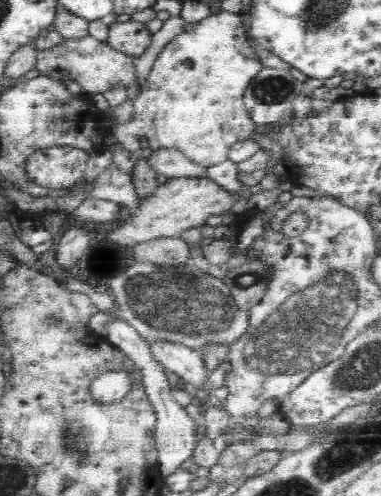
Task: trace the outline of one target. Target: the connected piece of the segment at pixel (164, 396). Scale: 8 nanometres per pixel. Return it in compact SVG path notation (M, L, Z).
M120 318L118 321L112 321L108 325L107 340L110 340L115 346L118 346L125 354L134 362L134 365L139 369L141 373L141 382L145 387L146 393L150 398L150 403L156 410L157 425L155 429L155 448L157 451L157 464L159 465L158 474L162 476L163 480L166 477L170 477L181 469L182 463L191 457L193 449L196 443L196 426L199 421L194 421L186 412L186 410L176 402L172 396L172 391L169 386L169 378L166 377L166 366L156 358L154 350L152 350L152 344L143 339L128 323Z

